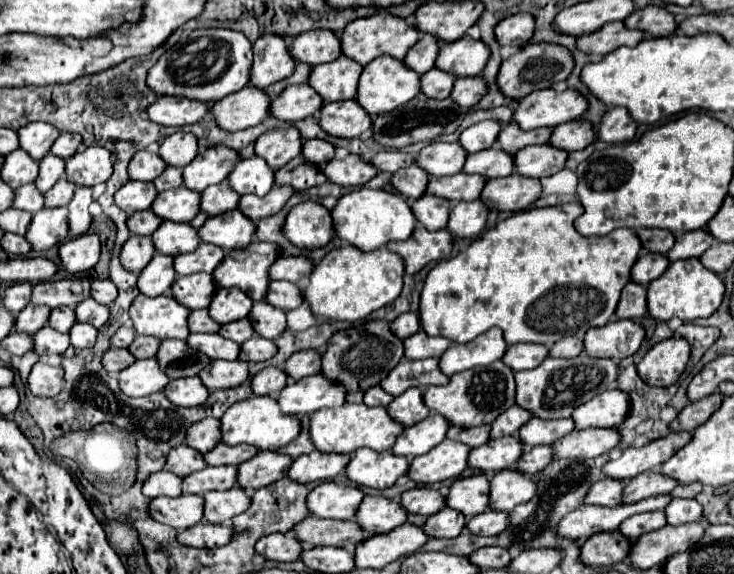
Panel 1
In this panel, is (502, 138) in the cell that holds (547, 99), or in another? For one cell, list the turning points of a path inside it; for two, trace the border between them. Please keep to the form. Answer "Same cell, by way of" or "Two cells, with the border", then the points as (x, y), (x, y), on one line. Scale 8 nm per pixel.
Two cells, with the border (512, 122), (514, 122), (514, 124), (517, 124), (518, 128), (521, 128), (523, 131), (532, 131), (533, 129), (538, 129), (541, 127), (552, 128)

